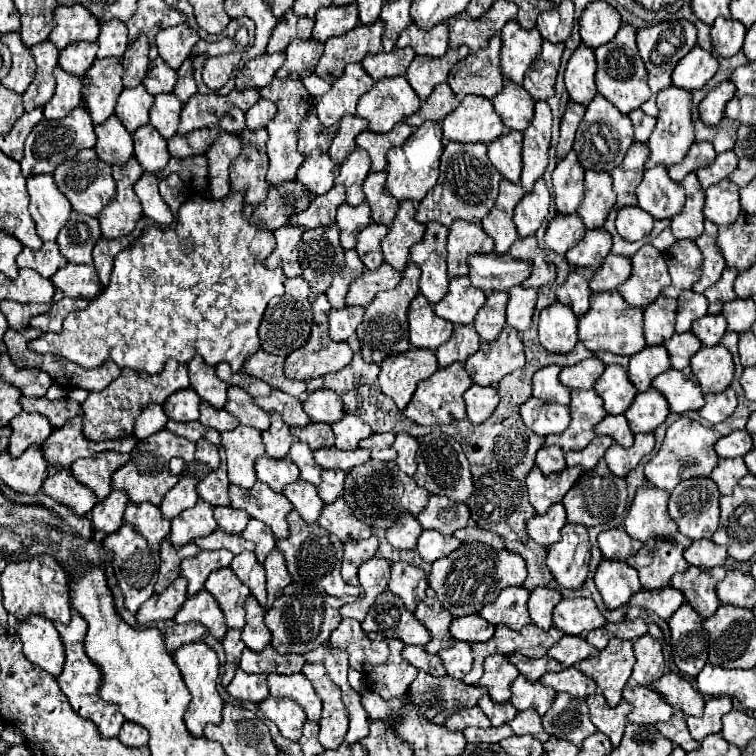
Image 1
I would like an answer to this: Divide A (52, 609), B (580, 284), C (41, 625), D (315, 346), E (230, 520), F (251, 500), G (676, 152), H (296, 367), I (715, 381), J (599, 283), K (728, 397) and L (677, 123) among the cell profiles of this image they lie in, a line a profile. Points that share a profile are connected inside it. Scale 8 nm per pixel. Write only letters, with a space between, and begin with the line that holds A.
A
B
C
D H
E
F
G L
I
J
K

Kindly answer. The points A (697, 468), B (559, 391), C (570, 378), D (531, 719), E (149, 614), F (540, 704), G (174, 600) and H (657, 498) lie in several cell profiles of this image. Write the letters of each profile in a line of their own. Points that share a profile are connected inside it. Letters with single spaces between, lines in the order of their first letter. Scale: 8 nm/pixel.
A
B
C
D
E G
F
H

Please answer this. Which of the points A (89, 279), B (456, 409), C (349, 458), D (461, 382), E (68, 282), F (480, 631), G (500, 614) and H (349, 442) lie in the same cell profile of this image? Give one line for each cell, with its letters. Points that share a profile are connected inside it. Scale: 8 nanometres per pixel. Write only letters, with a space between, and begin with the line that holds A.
A E
B D
C
F
G
H

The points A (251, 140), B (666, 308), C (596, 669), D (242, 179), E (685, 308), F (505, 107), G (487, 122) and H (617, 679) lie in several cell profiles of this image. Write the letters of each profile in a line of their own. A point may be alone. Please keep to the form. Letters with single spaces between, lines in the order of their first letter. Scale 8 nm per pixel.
A D
B
C H
E
F
G

